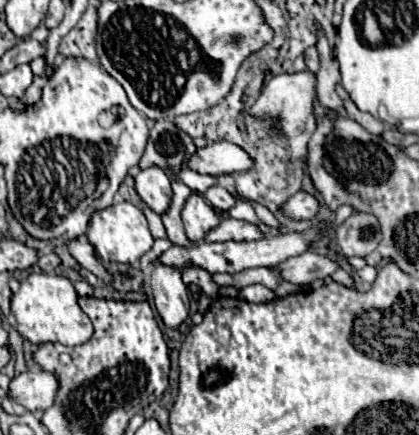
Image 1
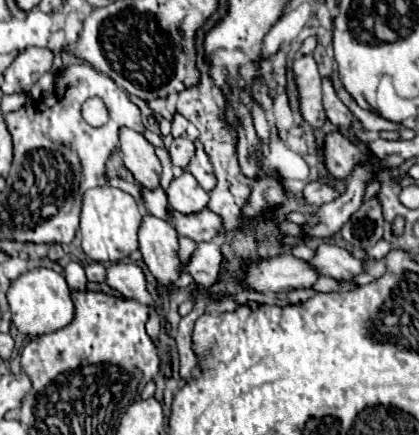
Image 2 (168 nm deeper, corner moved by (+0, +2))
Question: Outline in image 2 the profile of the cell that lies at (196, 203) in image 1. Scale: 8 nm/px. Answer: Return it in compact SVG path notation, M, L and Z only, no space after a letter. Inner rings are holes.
M190 172L176 176L170 182L166 194L168 194L170 206L176 208L178 212L184 212L184 214L204 210L206 202L208 202L208 194L198 186L198 182L194 180L194 176Z

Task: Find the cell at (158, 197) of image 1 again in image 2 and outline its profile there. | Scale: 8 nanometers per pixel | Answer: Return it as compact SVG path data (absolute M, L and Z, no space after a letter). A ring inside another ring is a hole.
M120 128L120 152L126 168L134 174L136 182L154 188L160 186L158 178L162 174L162 166L158 156L154 154L154 146L144 138L142 132Z

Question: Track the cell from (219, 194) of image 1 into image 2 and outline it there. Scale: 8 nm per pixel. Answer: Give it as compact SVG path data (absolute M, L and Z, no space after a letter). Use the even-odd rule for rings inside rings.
M196 140L196 150L194 150L194 158L190 160L188 172L198 180L198 184L204 190L212 190L216 186L212 164L208 162L208 156L204 154L204 148L202 148L202 144L198 140Z

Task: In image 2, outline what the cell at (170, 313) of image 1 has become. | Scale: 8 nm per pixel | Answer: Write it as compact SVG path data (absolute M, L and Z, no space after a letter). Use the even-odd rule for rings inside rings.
M144 214L138 230L138 240L148 270L154 274L160 286L170 288L170 282L180 276L178 232L166 220Z

